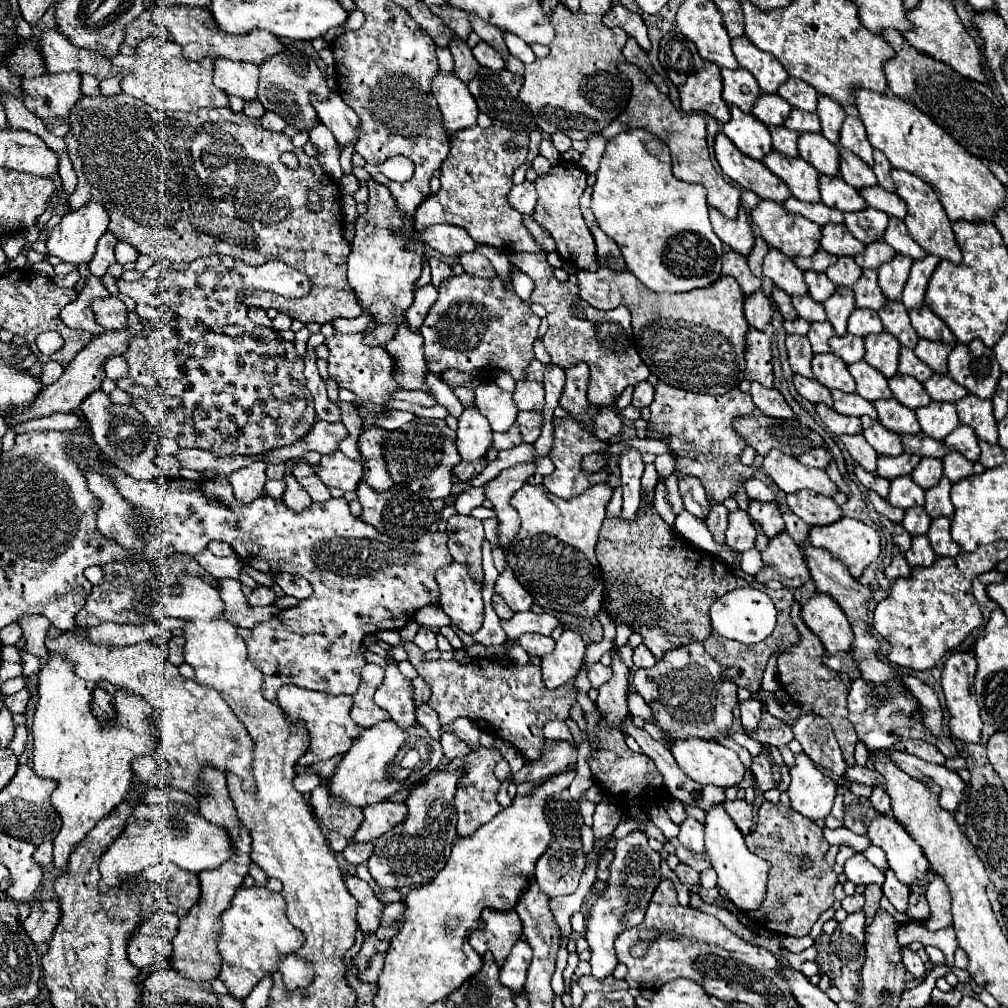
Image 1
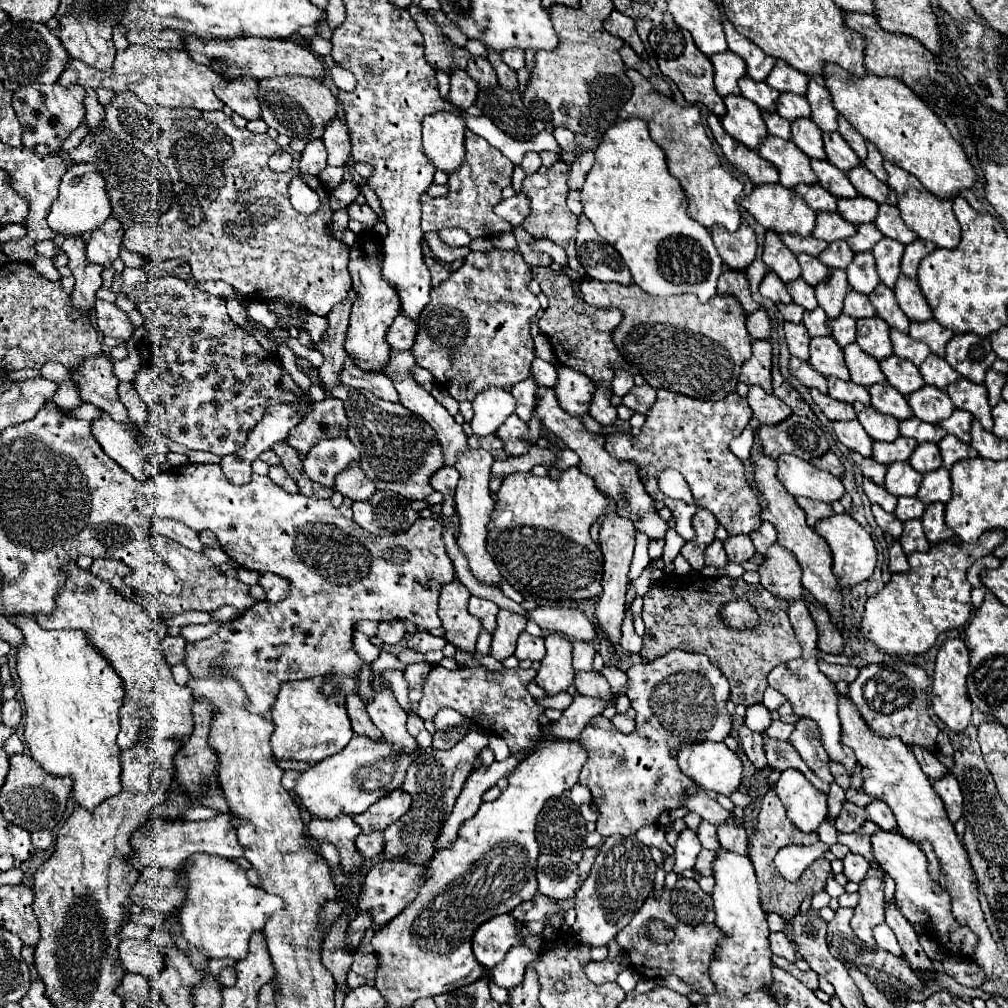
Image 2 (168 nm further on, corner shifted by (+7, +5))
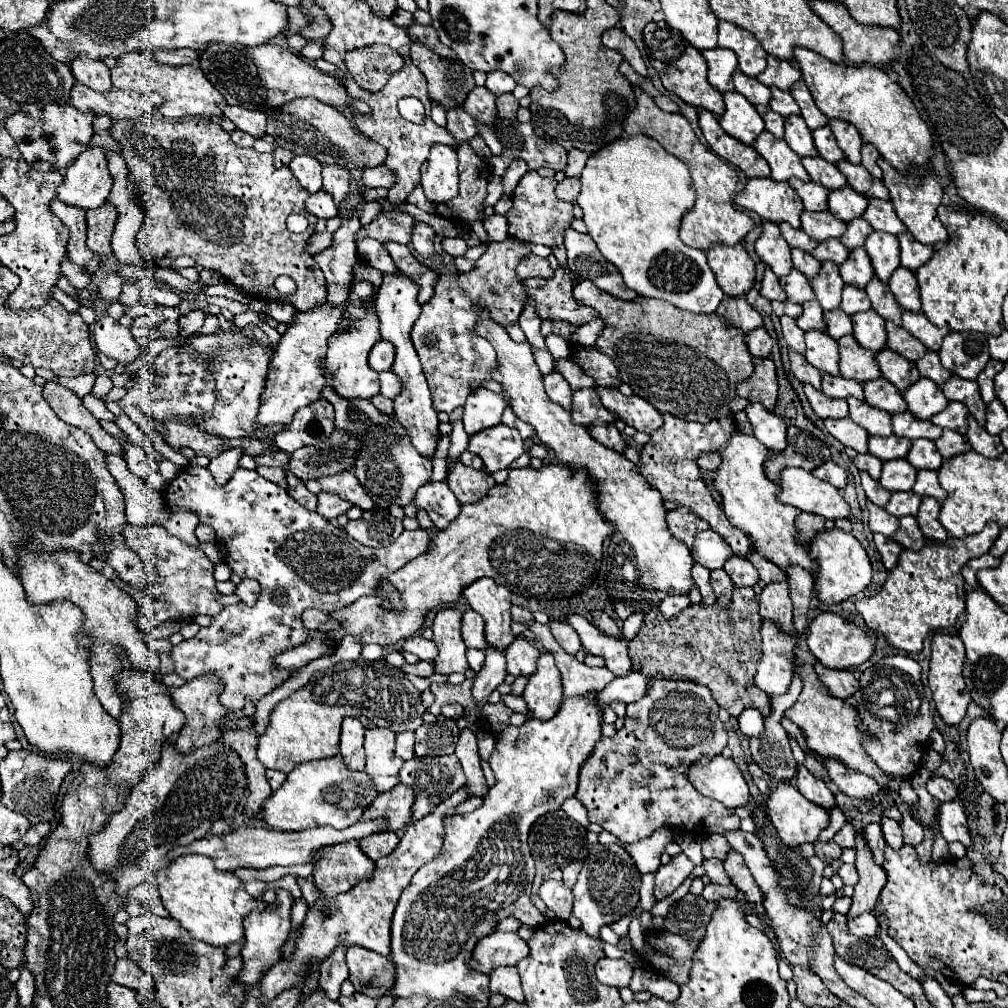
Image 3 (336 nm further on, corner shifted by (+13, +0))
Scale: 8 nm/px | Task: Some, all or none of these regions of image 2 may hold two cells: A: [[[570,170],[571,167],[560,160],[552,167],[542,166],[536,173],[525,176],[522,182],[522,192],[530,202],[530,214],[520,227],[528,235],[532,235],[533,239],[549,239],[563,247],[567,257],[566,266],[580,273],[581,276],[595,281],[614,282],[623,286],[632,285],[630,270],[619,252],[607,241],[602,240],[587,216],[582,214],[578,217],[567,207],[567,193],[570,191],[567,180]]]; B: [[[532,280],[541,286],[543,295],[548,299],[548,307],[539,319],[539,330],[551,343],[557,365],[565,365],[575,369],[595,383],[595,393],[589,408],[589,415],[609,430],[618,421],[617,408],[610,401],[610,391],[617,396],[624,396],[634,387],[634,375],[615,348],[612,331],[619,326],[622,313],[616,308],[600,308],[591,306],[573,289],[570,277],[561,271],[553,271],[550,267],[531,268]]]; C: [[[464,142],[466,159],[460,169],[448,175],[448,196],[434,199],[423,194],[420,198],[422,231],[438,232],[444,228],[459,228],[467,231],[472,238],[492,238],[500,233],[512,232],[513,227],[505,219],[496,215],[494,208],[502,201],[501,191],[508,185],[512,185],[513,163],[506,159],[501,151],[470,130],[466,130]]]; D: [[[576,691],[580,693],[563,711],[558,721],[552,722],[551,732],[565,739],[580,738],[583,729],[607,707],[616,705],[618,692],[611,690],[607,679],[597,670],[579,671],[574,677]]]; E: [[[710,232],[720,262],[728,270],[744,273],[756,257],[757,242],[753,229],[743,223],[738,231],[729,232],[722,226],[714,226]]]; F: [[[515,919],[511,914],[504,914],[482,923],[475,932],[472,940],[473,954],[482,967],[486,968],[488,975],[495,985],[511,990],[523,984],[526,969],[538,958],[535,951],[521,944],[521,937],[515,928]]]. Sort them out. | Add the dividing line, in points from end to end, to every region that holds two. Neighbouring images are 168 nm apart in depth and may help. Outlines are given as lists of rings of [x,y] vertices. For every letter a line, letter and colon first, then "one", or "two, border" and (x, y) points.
A: two, border (578, 217), (573, 235), (575, 253), (576, 259), (586, 276)
B: two, border (628, 369), (621, 367), (614, 372), (610, 380), (611, 390)
C: one
D: two, border (612, 690), (612, 697), (610, 699), (580, 695)
E: one
F: two, border (520, 944), (513, 946), (488, 972)

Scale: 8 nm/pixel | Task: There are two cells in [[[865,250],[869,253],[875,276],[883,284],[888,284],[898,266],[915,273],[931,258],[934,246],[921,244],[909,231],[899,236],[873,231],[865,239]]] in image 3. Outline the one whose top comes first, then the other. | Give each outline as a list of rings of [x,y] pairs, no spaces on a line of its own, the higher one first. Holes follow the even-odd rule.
[[[873,231],[865,239],[864,248],[869,253],[875,276],[883,284],[888,284],[891,275],[900,266],[900,244],[897,236]]]
[[[909,231],[899,234],[897,238],[900,244],[900,265],[902,268],[907,268],[915,273],[931,258],[934,246],[921,244]]]

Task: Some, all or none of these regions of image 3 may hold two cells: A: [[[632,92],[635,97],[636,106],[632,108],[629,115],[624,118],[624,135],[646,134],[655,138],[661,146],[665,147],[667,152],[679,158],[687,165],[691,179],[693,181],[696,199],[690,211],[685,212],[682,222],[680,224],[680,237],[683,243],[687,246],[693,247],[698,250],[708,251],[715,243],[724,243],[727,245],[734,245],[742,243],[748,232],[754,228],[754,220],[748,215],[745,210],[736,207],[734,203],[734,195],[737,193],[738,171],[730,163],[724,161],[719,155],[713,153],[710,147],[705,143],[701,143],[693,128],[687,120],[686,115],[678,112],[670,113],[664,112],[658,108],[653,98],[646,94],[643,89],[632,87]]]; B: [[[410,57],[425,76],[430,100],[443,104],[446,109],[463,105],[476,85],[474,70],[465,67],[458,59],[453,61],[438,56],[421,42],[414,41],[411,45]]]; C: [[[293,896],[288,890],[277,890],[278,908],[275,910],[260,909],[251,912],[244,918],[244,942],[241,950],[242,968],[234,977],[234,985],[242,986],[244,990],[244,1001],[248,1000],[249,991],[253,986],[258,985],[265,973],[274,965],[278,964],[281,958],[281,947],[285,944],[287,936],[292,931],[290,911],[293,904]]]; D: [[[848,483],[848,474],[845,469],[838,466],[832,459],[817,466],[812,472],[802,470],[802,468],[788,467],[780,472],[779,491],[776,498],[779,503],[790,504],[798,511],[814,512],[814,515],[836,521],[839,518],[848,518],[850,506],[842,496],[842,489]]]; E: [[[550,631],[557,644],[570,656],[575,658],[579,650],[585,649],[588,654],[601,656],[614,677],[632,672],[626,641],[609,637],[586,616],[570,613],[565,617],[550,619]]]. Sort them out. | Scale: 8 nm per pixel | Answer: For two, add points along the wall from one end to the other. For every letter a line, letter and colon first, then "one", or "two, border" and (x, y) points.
A: one
B: one
C: one
D: two, border (811, 473), (817, 478), (828, 481), (840, 492)
E: two, border (557, 620), (565, 622), (576, 633), (582, 648)

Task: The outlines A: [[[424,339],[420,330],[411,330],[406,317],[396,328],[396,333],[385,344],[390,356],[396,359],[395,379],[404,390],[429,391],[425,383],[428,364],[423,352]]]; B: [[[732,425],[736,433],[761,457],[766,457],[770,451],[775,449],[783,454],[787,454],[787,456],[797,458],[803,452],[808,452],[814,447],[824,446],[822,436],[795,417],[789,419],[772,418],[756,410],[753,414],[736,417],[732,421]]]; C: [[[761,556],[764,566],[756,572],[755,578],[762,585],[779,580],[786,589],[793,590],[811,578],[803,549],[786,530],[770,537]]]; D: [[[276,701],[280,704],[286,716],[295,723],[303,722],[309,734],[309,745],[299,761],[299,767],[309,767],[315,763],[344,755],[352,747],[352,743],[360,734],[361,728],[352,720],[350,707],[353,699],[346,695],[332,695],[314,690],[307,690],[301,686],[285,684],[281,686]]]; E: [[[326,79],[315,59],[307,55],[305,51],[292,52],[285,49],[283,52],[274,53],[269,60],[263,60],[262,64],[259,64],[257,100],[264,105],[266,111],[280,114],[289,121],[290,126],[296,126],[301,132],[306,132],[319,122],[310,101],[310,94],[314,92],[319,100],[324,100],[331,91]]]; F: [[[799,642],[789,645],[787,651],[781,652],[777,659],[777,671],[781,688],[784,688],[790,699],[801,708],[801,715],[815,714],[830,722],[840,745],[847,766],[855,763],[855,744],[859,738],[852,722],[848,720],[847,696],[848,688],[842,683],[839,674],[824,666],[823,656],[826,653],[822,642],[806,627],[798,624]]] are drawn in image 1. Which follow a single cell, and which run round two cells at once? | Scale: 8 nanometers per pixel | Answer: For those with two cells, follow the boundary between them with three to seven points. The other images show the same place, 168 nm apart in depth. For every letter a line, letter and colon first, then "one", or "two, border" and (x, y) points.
A: one
B: one
C: one
D: one
E: one
F: one

